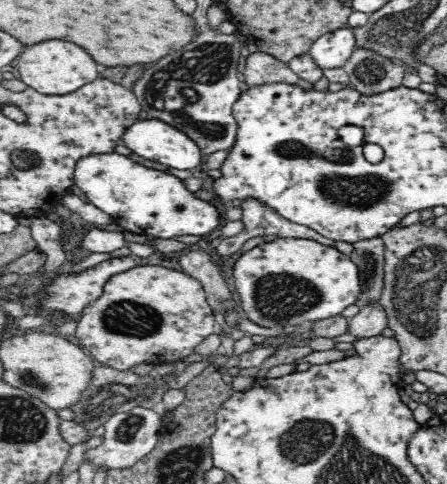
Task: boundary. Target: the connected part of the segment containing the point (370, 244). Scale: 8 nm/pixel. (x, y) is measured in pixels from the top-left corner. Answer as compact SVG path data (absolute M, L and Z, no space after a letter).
M371 238L353 244L353 252L349 254L351 262L357 265L360 294L355 298L355 305L359 308L380 303L380 296L384 289L384 241L382 238Z

